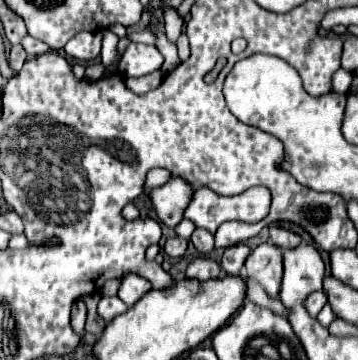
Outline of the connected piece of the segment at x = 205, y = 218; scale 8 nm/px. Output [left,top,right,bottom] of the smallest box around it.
[185,187,271,233]

